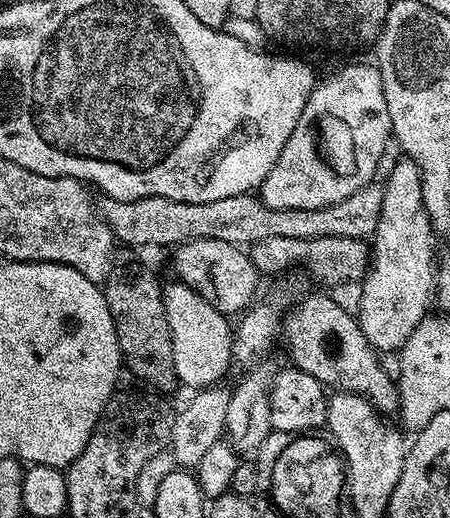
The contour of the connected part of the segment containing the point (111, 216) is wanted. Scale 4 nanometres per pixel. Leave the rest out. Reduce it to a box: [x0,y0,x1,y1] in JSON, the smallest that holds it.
[97,180,383,247]

